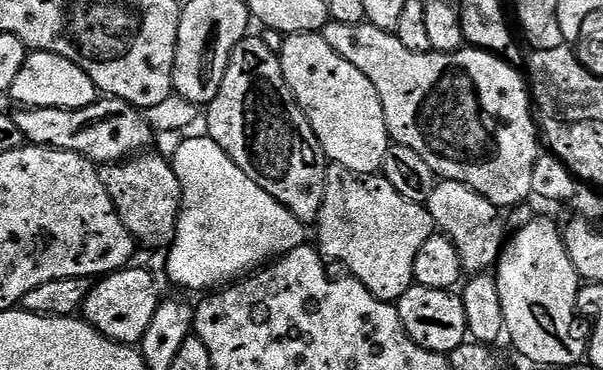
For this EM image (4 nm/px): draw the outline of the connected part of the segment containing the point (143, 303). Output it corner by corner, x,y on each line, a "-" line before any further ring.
130,265
123,271
104,276
90,288
89,295
85,298
85,322
90,323
99,333
103,333
103,337
116,343
140,344
159,304
157,283
153,280
152,273
137,266

